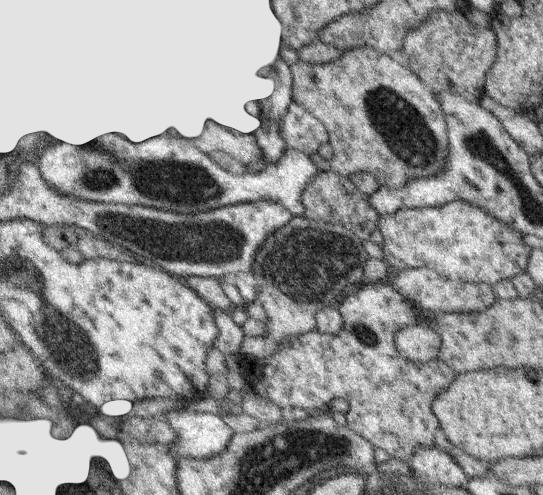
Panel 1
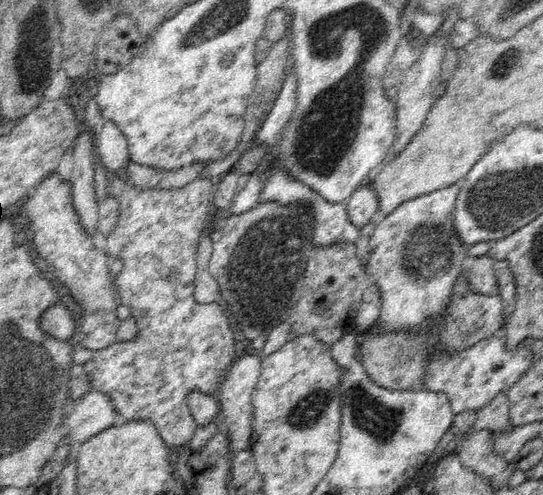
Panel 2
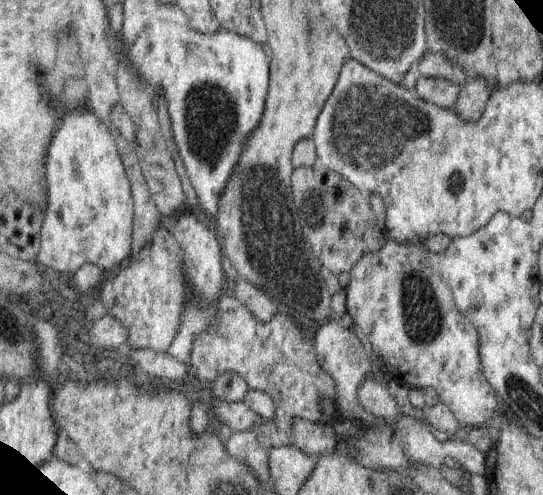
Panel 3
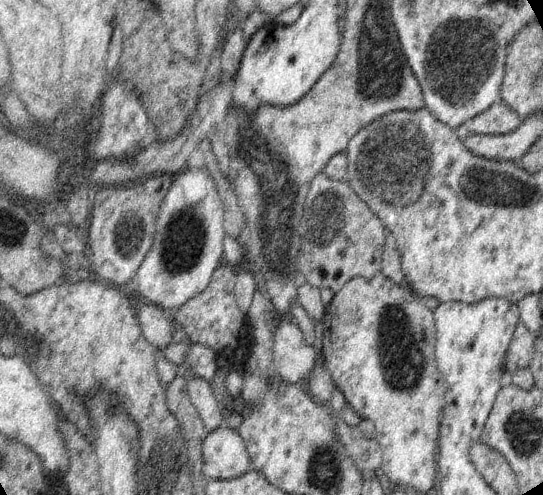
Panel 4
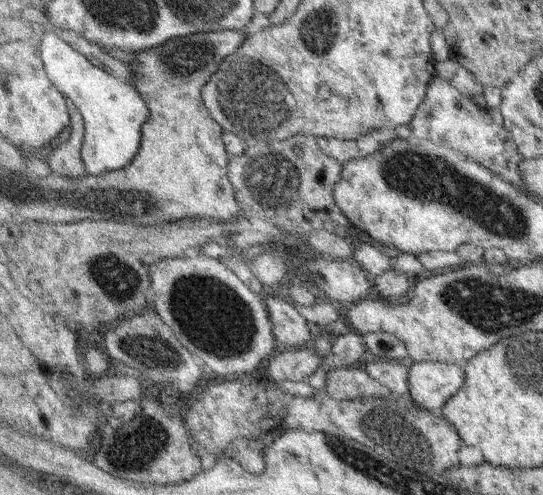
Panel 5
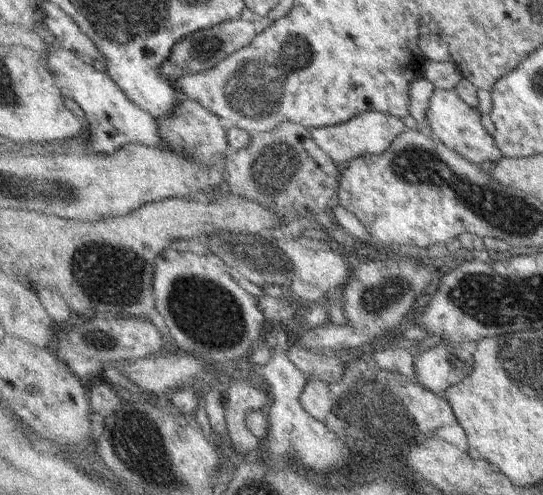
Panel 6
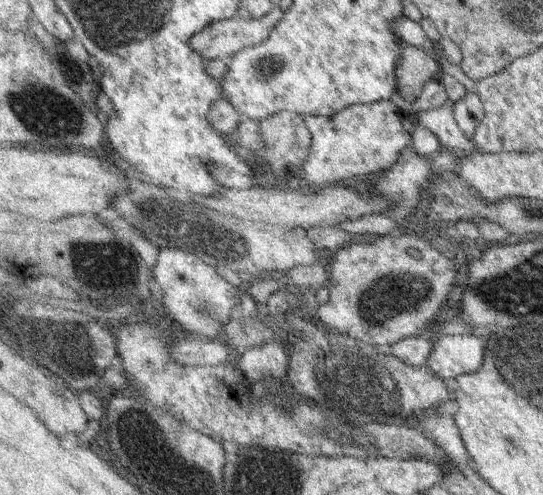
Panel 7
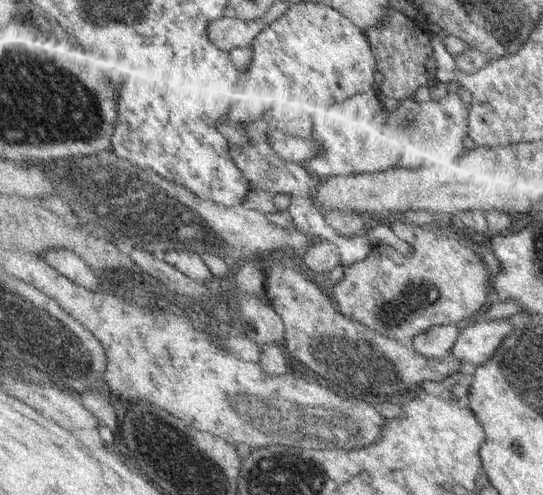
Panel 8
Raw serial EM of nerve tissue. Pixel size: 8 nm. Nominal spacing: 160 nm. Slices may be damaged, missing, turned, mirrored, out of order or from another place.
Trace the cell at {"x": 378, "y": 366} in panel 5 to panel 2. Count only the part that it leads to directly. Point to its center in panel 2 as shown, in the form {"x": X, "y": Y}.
{"x": 70, "y": 252}

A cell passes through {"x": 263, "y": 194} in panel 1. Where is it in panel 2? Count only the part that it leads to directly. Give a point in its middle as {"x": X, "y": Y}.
{"x": 183, "y": 102}

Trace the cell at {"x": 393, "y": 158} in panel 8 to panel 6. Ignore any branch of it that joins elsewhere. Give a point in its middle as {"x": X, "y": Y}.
{"x": 370, "y": 134}

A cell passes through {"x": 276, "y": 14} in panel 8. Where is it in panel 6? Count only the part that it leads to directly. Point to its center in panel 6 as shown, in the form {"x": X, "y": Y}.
{"x": 203, "y": 50}

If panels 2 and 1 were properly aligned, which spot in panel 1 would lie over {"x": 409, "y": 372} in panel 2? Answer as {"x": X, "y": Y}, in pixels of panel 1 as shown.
{"x": 402, "y": 116}

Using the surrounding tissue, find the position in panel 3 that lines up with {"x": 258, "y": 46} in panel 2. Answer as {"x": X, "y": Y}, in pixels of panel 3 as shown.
{"x": 111, "y": 125}

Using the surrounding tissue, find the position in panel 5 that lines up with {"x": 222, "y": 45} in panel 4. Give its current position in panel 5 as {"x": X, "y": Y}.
{"x": 72, "y": 187}

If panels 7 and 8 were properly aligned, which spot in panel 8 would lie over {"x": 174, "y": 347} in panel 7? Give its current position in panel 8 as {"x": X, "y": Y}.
{"x": 181, "y": 349}

